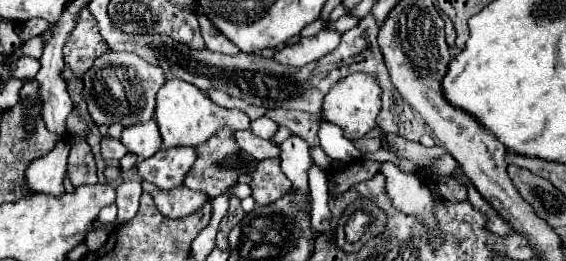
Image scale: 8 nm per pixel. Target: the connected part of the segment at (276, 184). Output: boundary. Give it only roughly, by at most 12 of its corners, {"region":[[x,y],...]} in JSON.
{"region":[[251,159],[251,197],[257,205],[277,201],[291,181],[279,159]]}

